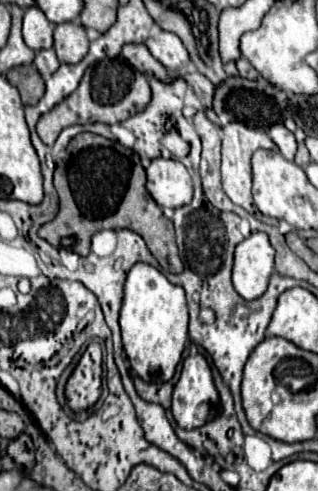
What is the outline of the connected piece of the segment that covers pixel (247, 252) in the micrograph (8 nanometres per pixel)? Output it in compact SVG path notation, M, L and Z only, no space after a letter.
M254 231L246 237L234 253L232 283L244 299L258 299L268 285L268 277L274 269L274 249L268 235Z

